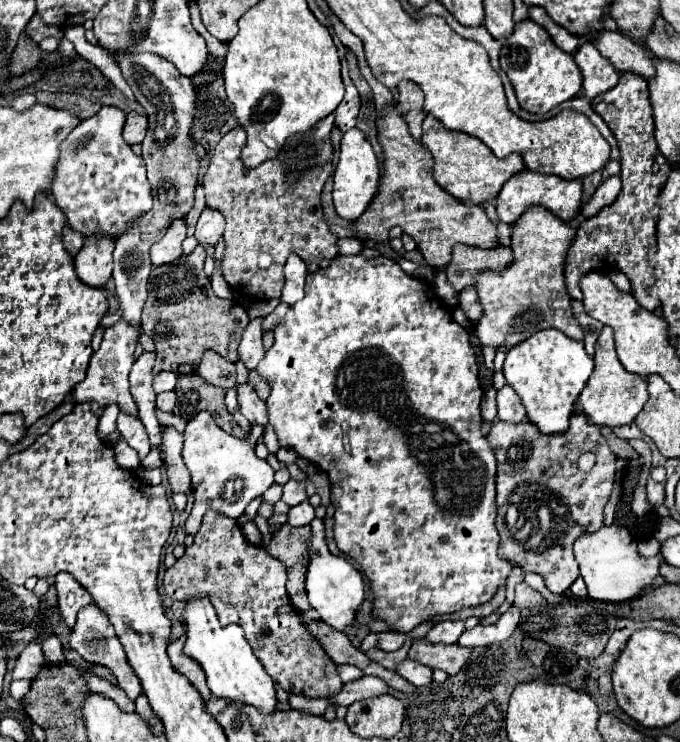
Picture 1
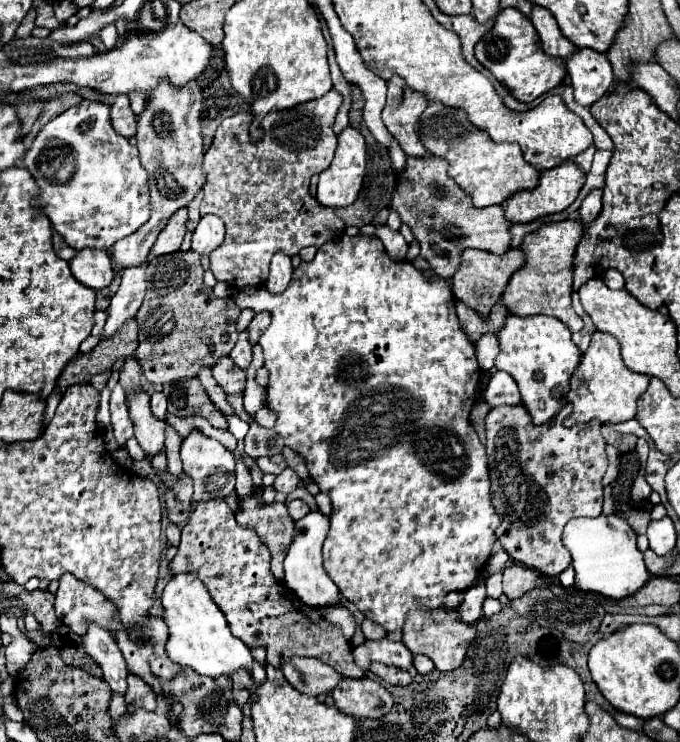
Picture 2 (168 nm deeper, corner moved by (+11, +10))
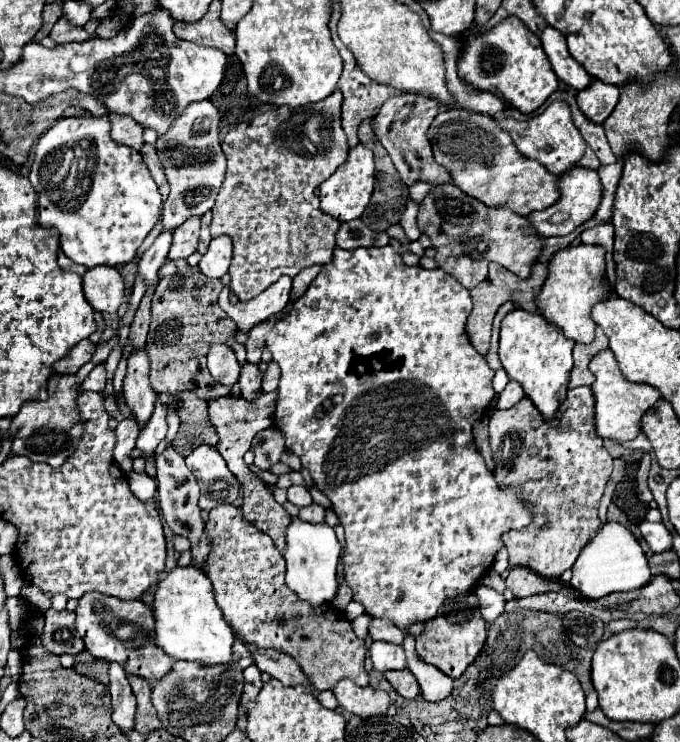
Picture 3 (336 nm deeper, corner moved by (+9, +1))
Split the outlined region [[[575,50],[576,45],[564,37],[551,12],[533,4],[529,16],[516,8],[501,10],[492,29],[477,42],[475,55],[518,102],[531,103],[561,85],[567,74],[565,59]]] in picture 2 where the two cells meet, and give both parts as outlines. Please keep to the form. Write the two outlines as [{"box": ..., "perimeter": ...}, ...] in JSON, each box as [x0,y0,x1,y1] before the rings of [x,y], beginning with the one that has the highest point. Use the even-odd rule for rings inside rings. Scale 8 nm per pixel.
[{"box":[529,4,577,59],"perimeter":[[[533,4],[529,17],[538,32],[542,48],[547,51],[547,54],[566,59],[577,50],[576,45],[573,45],[573,42],[561,33],[556,19],[549,10]]]},{"box":[475,8,567,103],"perimeter":[[[506,8],[498,13],[492,29],[477,42],[475,55],[478,62],[489,70],[493,78],[503,84],[518,102],[531,103],[561,85],[567,74],[565,59],[552,57],[543,50],[530,17],[516,8]]]}]

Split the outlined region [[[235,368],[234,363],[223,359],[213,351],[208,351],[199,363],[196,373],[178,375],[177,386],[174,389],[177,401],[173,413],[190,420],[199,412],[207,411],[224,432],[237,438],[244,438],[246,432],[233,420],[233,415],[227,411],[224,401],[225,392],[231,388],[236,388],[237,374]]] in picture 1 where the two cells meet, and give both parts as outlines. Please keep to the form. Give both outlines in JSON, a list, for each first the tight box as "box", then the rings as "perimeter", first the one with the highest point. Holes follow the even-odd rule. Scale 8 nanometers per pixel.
[{"box":[196,351,236,392],"perimeter":[[[208,351],[199,363],[196,373],[209,384],[221,388],[222,392],[227,392],[231,388],[236,388],[235,368],[234,363],[223,359],[213,351]]]},{"box":[173,373,246,438],"perimeter":[[[197,373],[178,375],[176,384],[177,401],[173,409],[176,416],[190,420],[199,412],[207,411],[227,434],[237,438],[246,436],[246,432],[227,411],[224,401],[226,393],[221,388],[209,384]]]}]

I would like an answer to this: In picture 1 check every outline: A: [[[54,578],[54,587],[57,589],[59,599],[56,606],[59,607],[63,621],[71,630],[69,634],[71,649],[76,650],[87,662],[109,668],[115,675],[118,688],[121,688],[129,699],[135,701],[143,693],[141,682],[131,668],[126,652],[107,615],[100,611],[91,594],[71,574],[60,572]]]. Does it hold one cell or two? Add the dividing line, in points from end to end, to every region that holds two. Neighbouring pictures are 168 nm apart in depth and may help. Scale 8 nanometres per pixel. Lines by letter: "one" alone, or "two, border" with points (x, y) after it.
A: two, border (94, 603), (87, 604), (77, 613), (74, 626), (70, 629)

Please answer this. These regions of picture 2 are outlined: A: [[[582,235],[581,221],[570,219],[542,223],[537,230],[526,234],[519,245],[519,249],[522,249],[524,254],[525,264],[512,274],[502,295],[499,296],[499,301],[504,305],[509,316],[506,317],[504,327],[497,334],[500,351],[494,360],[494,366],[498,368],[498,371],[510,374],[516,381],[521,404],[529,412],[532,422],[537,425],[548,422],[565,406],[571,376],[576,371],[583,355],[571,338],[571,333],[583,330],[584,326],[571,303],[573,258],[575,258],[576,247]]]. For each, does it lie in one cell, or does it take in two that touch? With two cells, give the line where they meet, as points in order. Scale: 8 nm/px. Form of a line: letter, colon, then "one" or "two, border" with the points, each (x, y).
A: two, border (509, 315), (552, 315), (557, 317), (570, 333)

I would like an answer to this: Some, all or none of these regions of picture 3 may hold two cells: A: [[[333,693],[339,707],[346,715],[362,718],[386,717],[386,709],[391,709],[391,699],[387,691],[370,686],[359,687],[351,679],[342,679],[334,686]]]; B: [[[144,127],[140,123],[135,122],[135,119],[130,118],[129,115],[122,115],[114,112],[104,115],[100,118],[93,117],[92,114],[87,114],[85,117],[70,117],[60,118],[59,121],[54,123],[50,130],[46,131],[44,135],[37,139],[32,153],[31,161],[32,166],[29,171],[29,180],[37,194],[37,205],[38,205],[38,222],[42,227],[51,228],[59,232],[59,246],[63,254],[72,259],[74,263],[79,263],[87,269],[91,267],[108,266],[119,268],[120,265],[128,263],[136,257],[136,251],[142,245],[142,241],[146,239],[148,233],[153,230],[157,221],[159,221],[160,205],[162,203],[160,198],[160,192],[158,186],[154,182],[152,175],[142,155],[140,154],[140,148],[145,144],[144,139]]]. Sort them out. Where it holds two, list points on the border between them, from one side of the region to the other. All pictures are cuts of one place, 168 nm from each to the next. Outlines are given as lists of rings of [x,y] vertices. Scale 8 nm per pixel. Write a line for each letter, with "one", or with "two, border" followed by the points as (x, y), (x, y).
A: one
B: two, border (107, 115), (110, 123), (110, 135), (117, 142), (127, 144), (139, 152)

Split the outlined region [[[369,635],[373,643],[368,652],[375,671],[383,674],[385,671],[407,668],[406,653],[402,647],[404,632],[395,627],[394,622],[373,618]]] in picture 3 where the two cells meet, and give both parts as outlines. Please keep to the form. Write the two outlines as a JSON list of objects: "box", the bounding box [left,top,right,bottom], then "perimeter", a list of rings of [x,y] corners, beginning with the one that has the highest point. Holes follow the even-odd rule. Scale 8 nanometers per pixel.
[{"box":[369,618,405,645],"perimeter":[[[373,618],[369,627],[369,635],[373,641],[383,640],[397,645],[402,645],[405,639],[404,632],[395,627],[395,623],[389,619]]]},{"box":[369,640,407,674],"perimeter":[[[379,640],[373,641],[369,649],[369,658],[375,671],[383,674],[385,671],[407,668],[406,653],[402,645]]]}]

